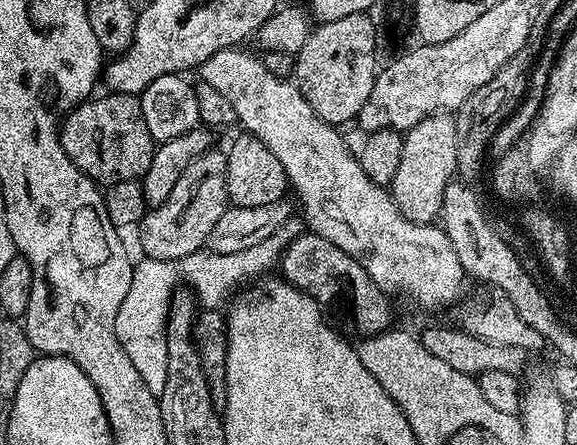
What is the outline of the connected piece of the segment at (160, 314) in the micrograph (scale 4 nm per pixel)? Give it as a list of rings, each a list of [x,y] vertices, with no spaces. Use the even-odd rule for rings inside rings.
[[[294,215],[292,217],[288,217],[288,219],[284,221],[284,223],[282,223],[279,227],[275,227],[275,231],[271,231],[271,235],[267,235],[267,237],[264,238],[262,242],[255,243],[254,246],[247,247],[246,250],[219,253],[211,252],[207,249],[200,249],[193,252],[191,255],[181,257],[179,260],[163,260],[155,259],[154,257],[145,257],[144,259],[141,259],[141,262],[138,260],[136,264],[134,264],[133,274],[131,275],[131,287],[127,287],[127,295],[124,296],[123,303],[119,307],[119,315],[117,316],[117,338],[123,347],[123,351],[127,351],[127,359],[131,359],[131,363],[135,363],[135,371],[139,371],[139,375],[143,375],[143,383],[147,383],[147,388],[151,390],[151,395],[155,395],[156,397],[160,398],[161,392],[163,391],[163,383],[167,383],[167,339],[165,338],[165,324],[169,318],[169,303],[173,300],[174,289],[182,286],[183,284],[187,284],[193,290],[193,292],[197,294],[198,304],[200,306],[203,306],[206,309],[218,309],[224,304],[222,302],[226,299],[227,295],[232,291],[235,285],[249,277],[254,276],[253,278],[256,278],[266,274],[270,270],[268,268],[271,266],[274,268],[280,262],[281,254],[284,253],[286,247],[288,247],[290,243],[298,237],[298,235],[306,232],[306,229],[307,226],[304,220],[302,220],[300,216]]]

